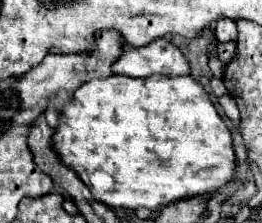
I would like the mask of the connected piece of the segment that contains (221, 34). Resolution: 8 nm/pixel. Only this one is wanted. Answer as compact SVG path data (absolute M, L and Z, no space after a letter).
M219 19L216 22L214 31L216 34L216 39L218 39L220 43L236 41L237 39L238 31L236 22L232 19Z

